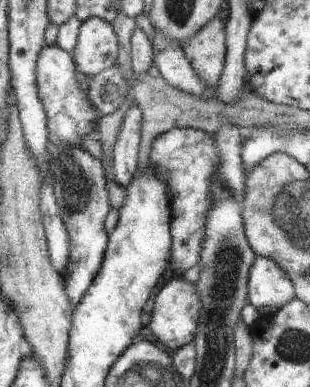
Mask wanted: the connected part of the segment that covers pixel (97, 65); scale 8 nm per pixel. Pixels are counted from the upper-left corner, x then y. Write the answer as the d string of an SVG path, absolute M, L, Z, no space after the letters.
M92 17L82 22L76 47L71 54L77 64L77 71L88 78L114 66L118 57L118 43L110 23L100 17Z

